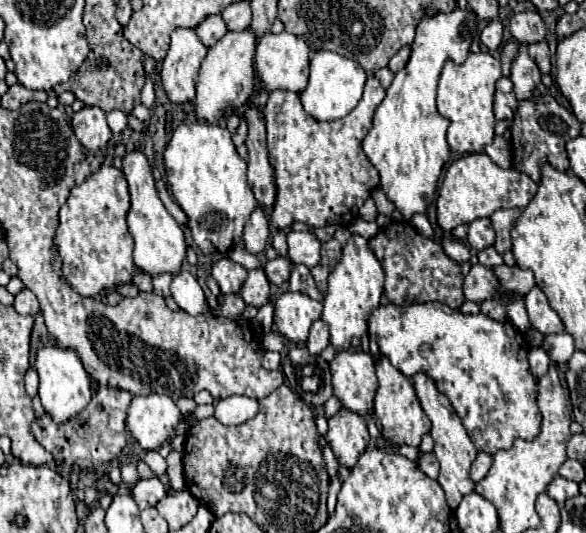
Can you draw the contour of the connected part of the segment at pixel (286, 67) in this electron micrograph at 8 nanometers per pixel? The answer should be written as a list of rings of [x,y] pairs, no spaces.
[[[290,32],[264,34],[258,42],[258,48],[256,48],[254,66],[262,78],[262,82],[266,84],[266,91],[255,97],[250,96],[247,103],[262,110],[272,90],[282,88],[282,90],[302,92],[302,88],[306,88],[306,84],[308,84],[308,54],[310,54],[310,48],[306,46],[306,42],[300,36],[294,36]]]

